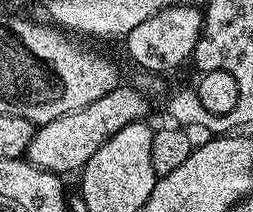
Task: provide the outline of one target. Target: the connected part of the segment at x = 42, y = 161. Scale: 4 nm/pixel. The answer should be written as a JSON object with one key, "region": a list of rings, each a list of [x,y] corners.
{"region":[[[116,85],[105,97],[97,97],[93,105],[85,105],[85,109],[73,109],[73,113],[65,113],[61,117],[53,117],[53,121],[36,126],[33,141],[29,141],[26,160],[34,167],[52,171],[54,175],[67,177],[70,171],[82,172],[83,166],[105,145],[105,141],[113,139],[121,128],[148,118],[152,100],[134,85]]]}

